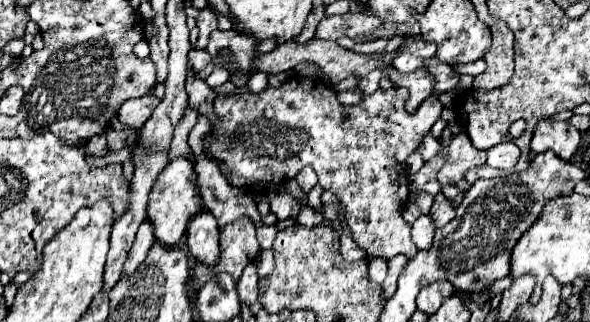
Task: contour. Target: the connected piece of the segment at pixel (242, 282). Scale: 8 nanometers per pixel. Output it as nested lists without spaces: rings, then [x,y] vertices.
[[[248,264],[240,276],[240,280],[236,282],[236,290],[238,290],[238,298],[242,304],[252,304],[258,298],[258,272],[256,272],[256,264]]]

